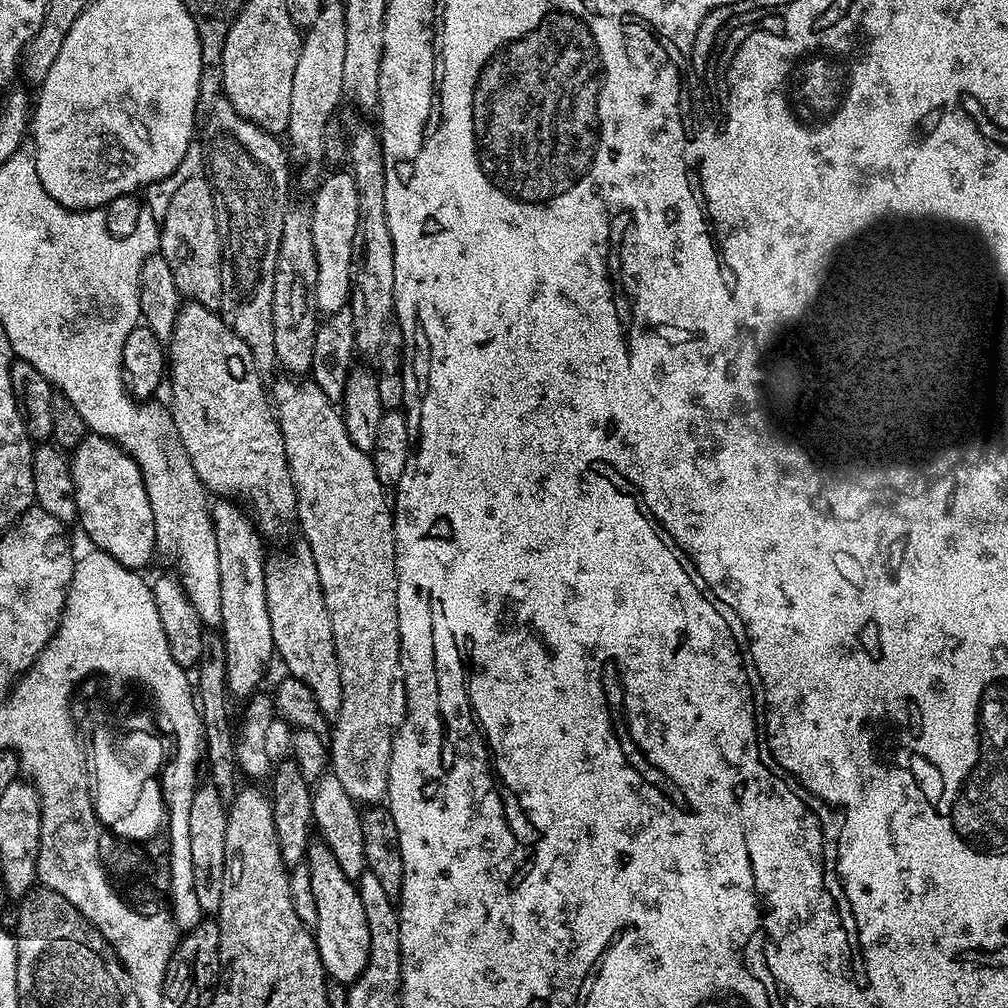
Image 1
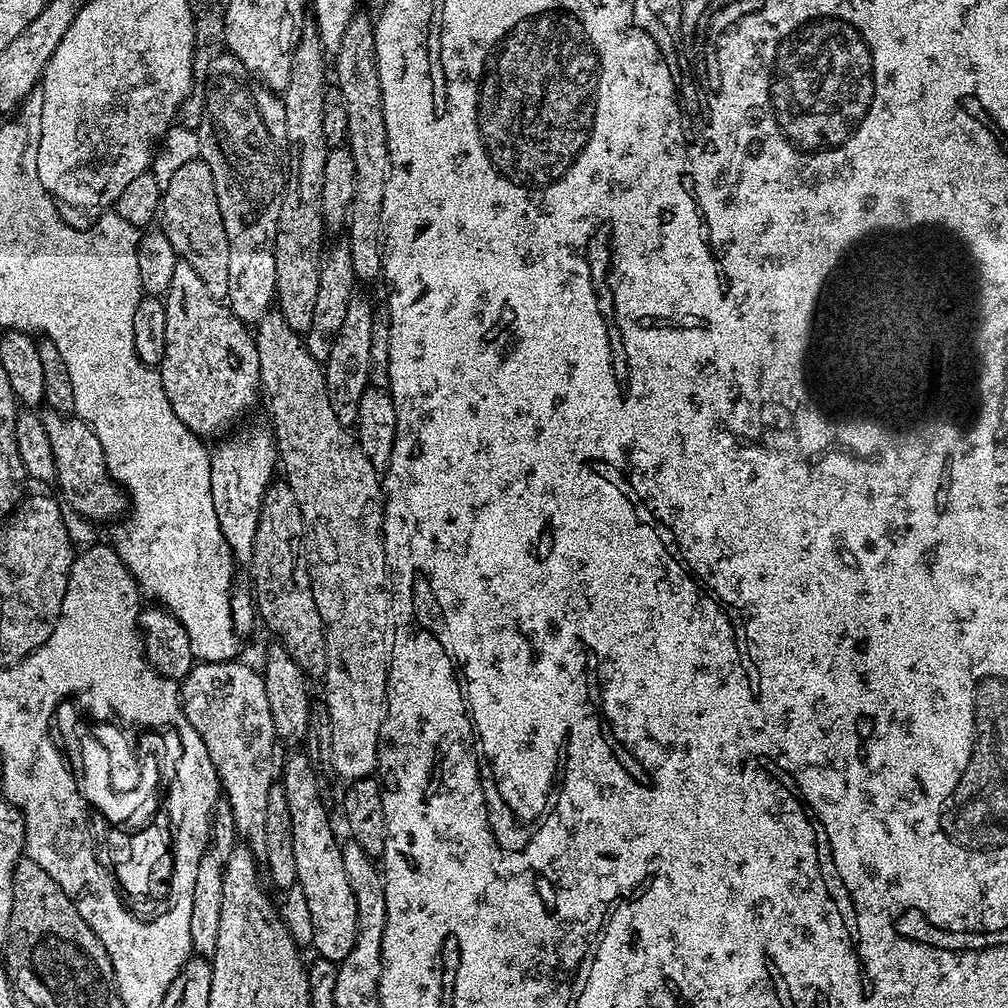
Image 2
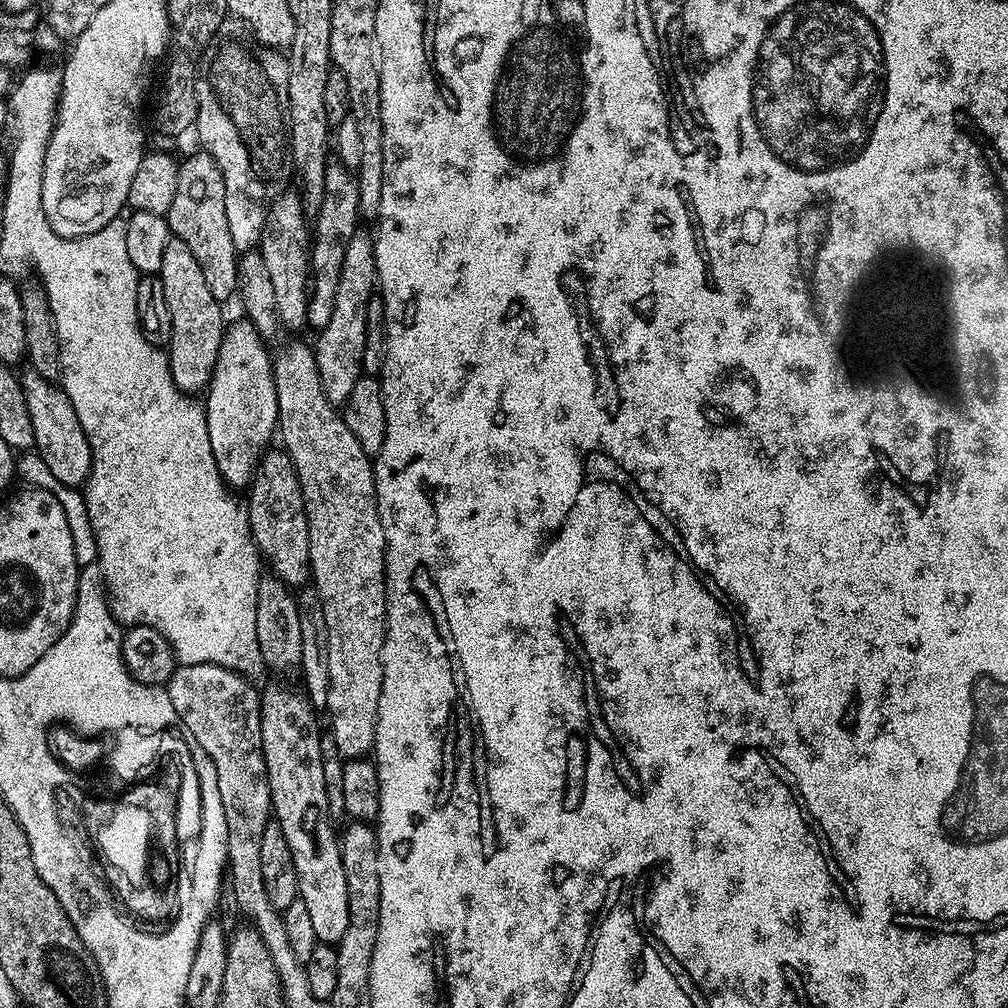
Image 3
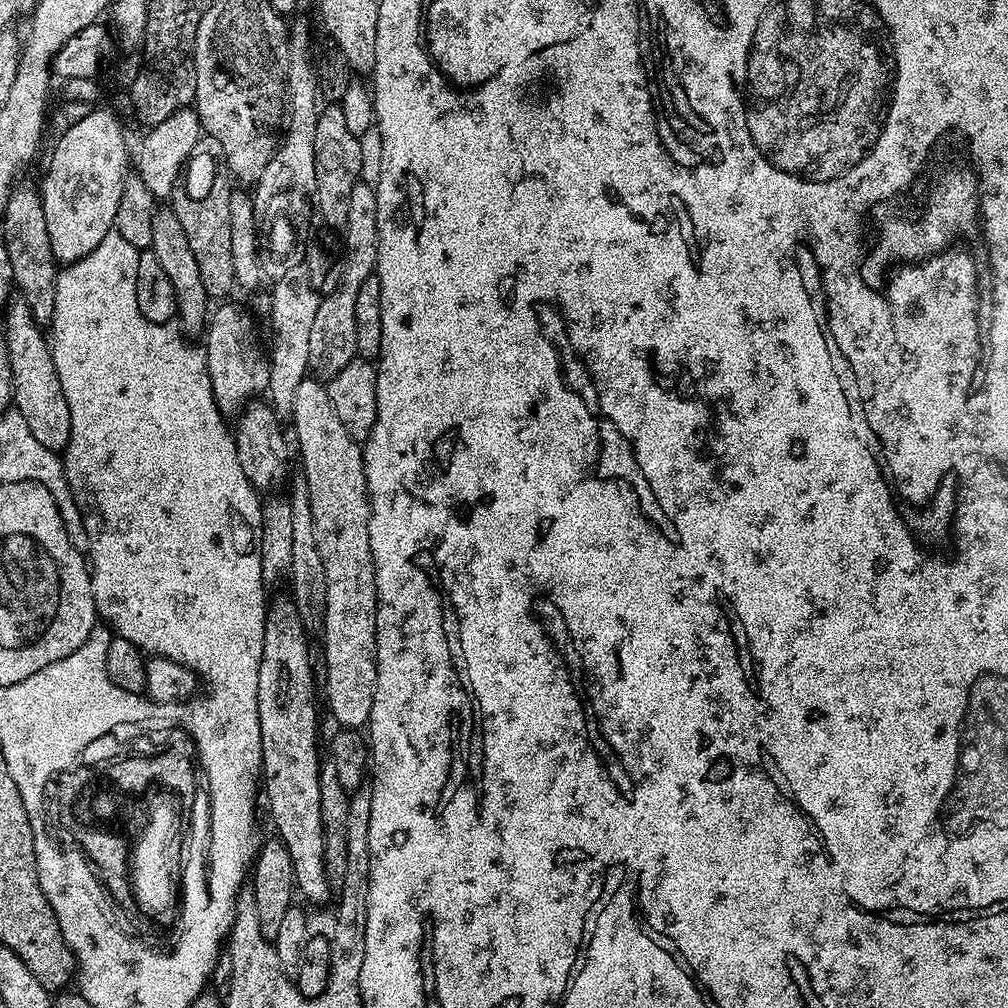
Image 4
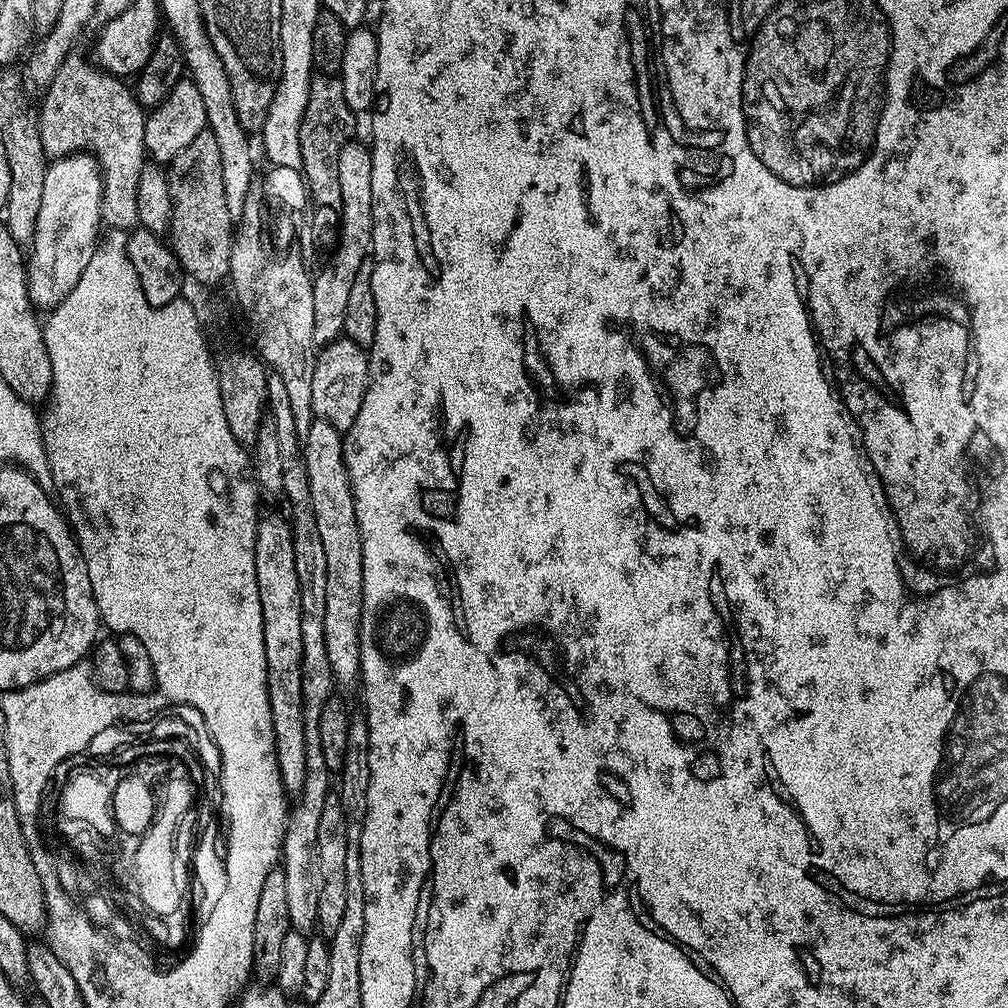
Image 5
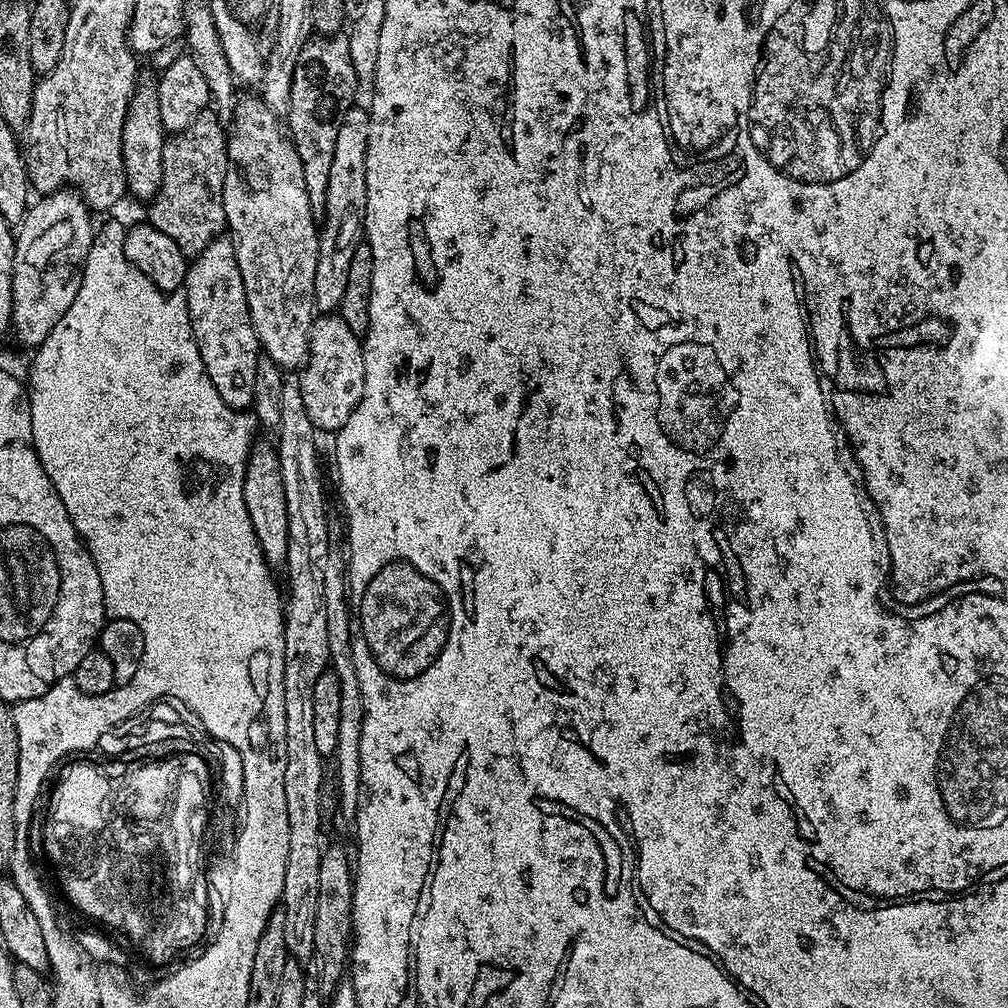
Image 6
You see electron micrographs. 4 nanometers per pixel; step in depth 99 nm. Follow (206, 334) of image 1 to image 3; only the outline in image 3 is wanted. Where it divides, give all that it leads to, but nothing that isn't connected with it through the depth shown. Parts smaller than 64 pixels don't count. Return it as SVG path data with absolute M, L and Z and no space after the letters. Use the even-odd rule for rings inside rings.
M169 238L158 275L162 282L162 294L166 294L166 306L170 306L172 323L172 333L166 345L168 365L181 392L196 394L199 388L200 391L207 389L218 350L222 346L226 327L224 312L220 309L223 307L221 301L210 294L210 286L206 286L206 278L202 275L202 266L186 242Z

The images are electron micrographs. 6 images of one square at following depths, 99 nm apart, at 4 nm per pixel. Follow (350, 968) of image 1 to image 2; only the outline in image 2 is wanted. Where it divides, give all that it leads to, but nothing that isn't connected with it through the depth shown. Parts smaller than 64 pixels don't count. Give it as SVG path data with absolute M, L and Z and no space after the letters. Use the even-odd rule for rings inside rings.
M296 752L282 764L282 787L286 802L290 806L290 822L294 830L294 859L298 866L296 883L306 894L310 905L310 918L314 918L314 938L311 947L316 948L315 955L335 962L347 961L357 951L356 931L358 930L358 910L354 902L354 890L350 878L346 878L346 866L342 866L342 844L336 841L336 832L332 829L332 820L328 817L328 808L320 797L320 784L316 781L316 772L304 752Z

